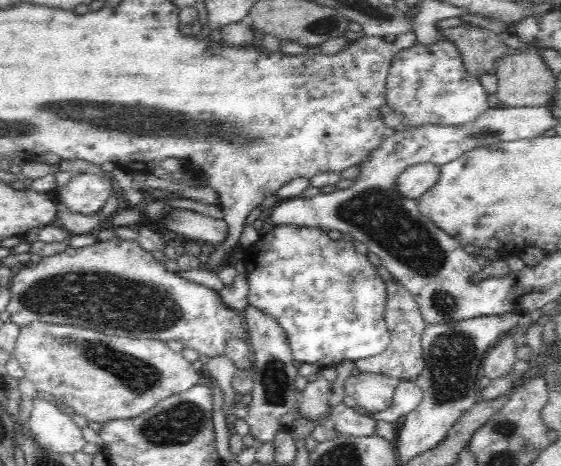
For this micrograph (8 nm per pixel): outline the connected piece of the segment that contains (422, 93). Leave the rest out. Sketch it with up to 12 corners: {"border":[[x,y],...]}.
{"border":[[441,33],[396,53],[385,104],[404,125],[464,125],[489,108]]}

